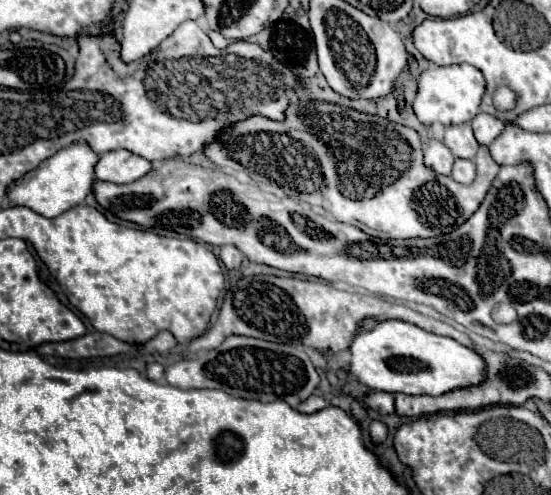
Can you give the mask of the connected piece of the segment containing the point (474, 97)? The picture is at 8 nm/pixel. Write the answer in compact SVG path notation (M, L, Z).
M471 64L427 68L417 80L417 96L413 102L415 114L423 124L463 124L479 114L479 104L485 94L485 78Z

